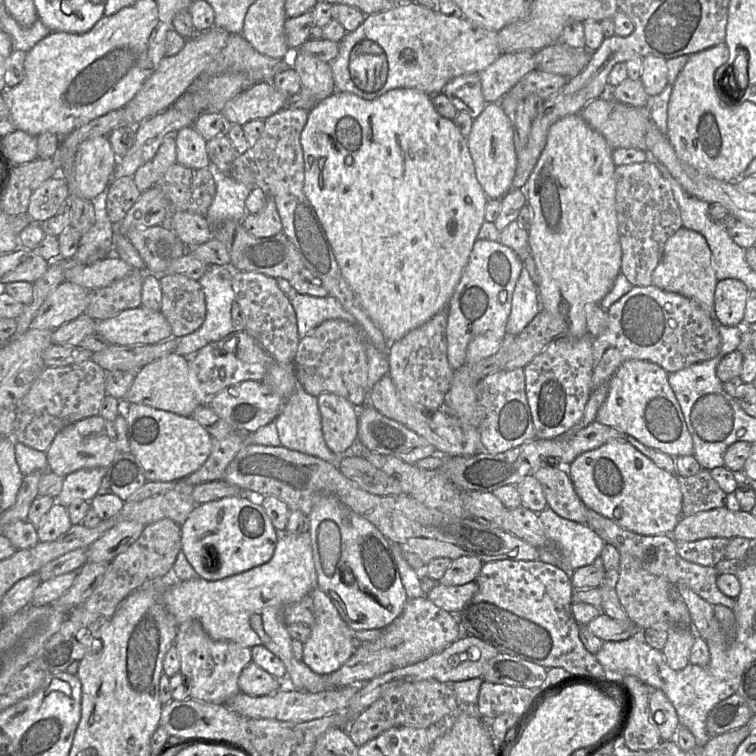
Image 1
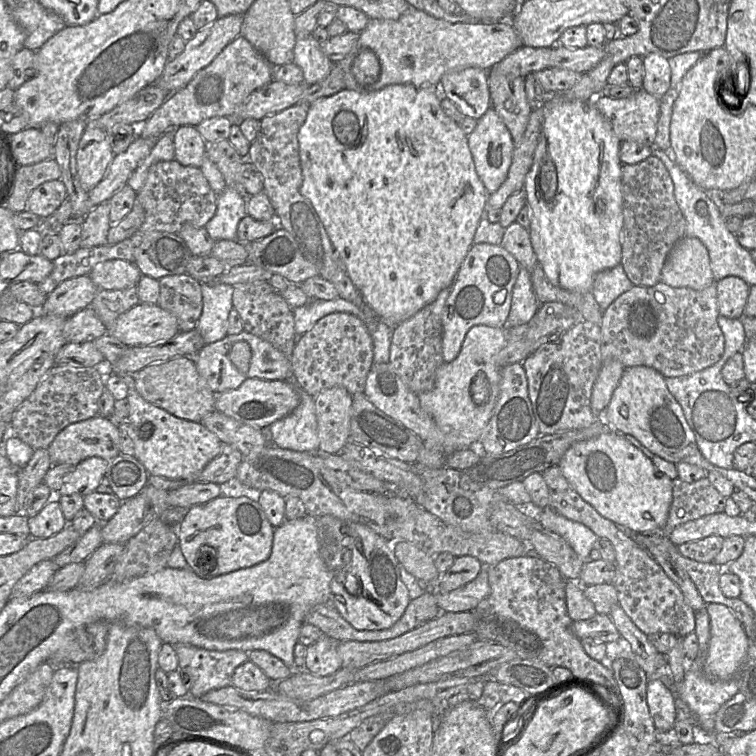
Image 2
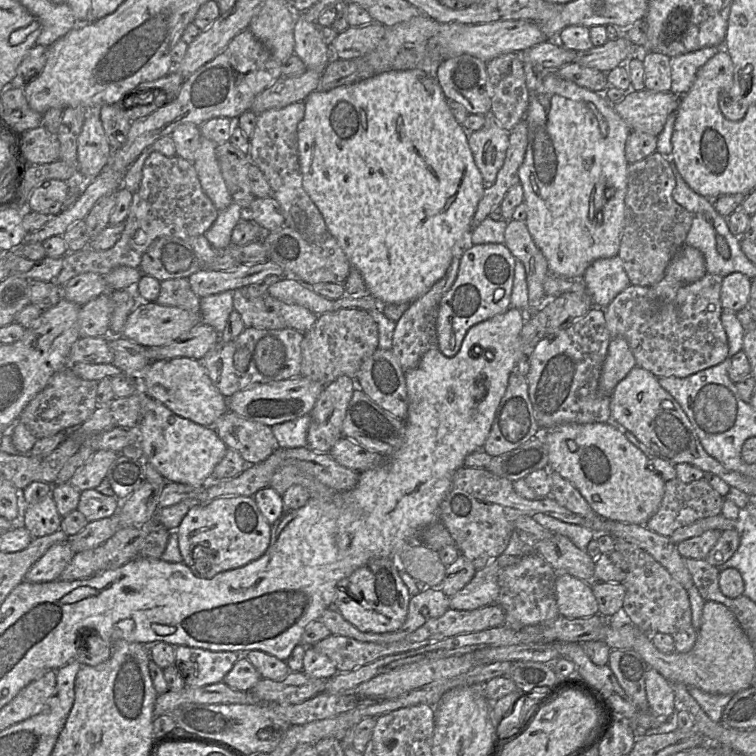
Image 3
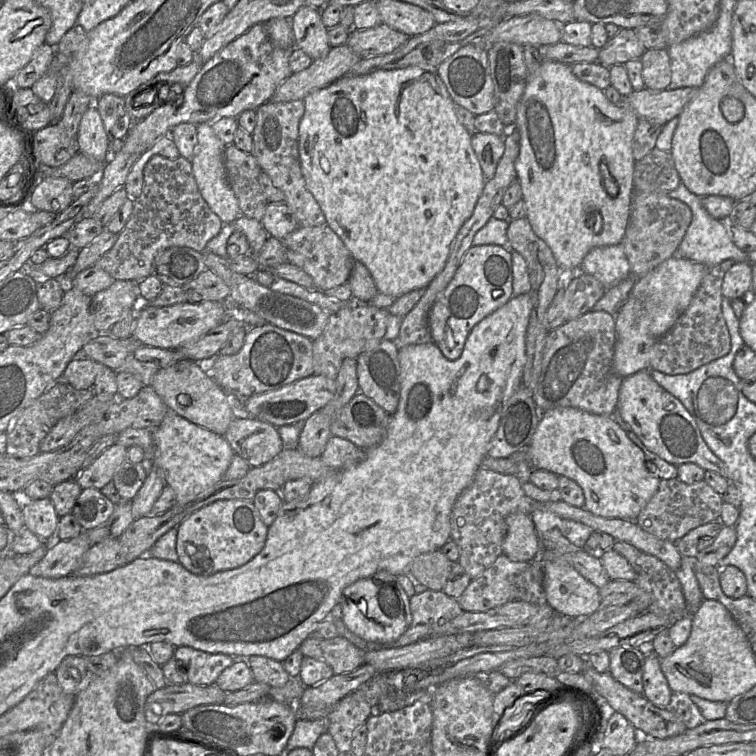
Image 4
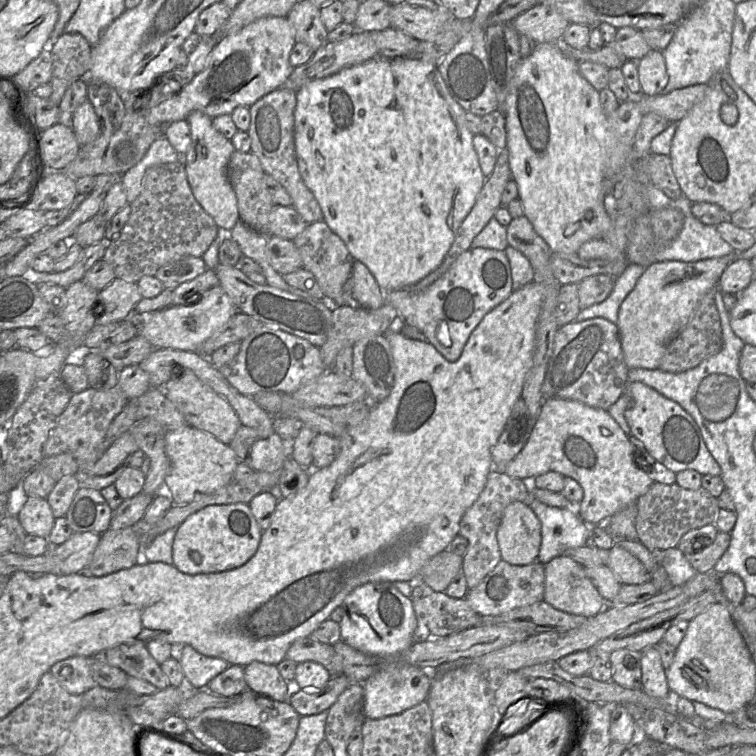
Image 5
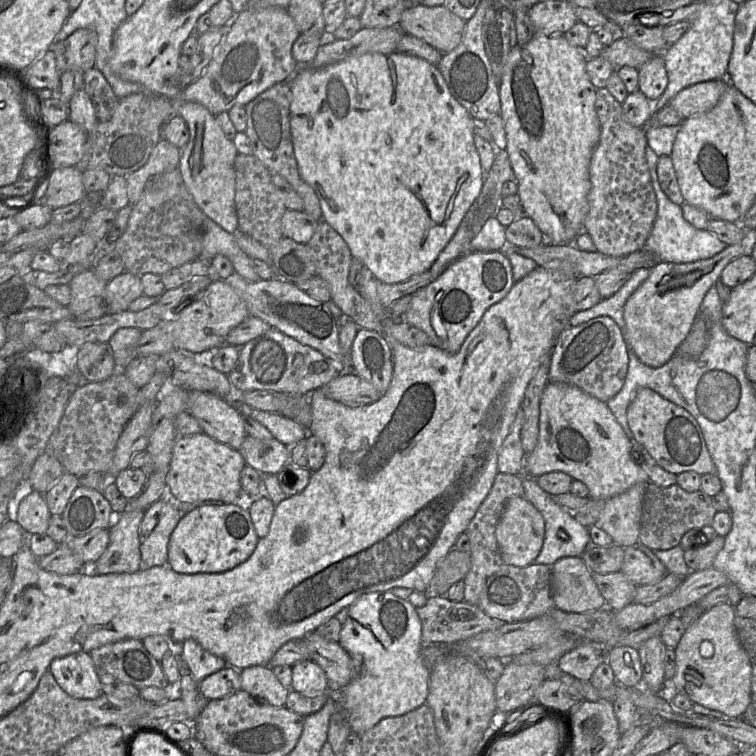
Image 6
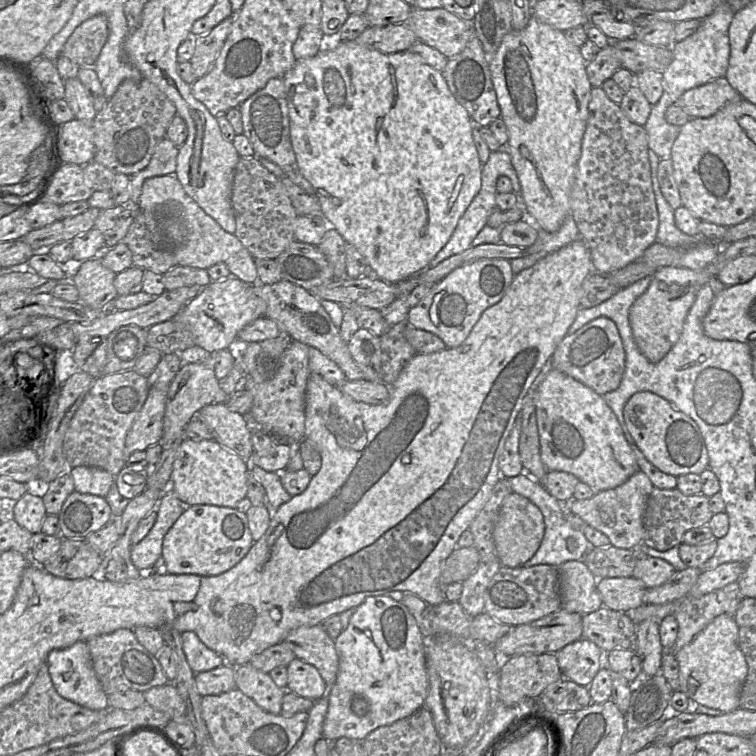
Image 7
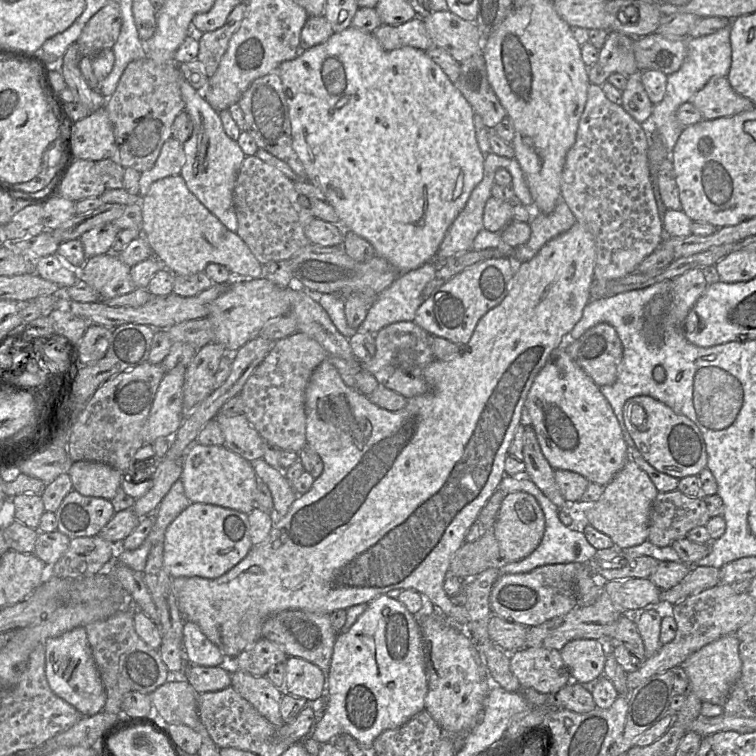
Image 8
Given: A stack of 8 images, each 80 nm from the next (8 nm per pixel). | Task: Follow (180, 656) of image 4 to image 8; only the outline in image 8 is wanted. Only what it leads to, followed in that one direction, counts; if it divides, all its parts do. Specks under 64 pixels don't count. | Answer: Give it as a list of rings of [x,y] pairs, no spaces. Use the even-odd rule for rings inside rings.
[[[184,621],[183,650],[187,663],[204,667],[220,666],[225,655],[212,643],[193,622]]]

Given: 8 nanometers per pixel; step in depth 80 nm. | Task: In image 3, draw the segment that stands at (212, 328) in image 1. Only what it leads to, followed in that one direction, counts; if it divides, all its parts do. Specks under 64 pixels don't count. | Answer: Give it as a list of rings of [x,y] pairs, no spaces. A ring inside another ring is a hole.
[[[231,290],[200,299],[201,323],[213,327],[219,334],[224,331],[233,310],[233,291]]]

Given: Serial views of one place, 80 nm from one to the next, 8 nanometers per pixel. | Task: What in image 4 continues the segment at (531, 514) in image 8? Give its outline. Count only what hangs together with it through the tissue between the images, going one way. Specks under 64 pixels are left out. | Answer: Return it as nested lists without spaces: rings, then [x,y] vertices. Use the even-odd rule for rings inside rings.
[[[515,512],[506,517],[505,524],[503,554],[515,562],[537,559],[541,552],[541,543],[531,516]]]

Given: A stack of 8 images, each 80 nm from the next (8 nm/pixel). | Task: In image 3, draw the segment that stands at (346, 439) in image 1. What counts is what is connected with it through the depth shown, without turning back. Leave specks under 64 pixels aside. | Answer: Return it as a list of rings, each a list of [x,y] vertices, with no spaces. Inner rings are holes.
[[[345,375],[324,387],[310,412],[307,433],[310,450],[329,453],[334,444],[344,437],[343,421],[356,388],[356,380]]]

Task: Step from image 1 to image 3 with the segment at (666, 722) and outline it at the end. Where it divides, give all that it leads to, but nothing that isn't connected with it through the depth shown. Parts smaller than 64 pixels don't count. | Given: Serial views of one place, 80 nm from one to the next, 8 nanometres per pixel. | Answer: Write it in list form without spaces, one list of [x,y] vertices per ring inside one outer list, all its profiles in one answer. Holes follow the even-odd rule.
[[[649,668],[645,674],[645,690],[650,710],[659,717],[670,719],[677,710],[677,700],[671,683],[657,670]]]

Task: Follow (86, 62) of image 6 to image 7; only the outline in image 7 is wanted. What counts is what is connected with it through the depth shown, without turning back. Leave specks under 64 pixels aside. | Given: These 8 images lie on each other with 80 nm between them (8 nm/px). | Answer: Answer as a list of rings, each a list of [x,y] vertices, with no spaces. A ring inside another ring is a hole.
[[[103,14],[82,22],[64,44],[61,55],[80,67],[93,65],[109,35],[108,19]]]

